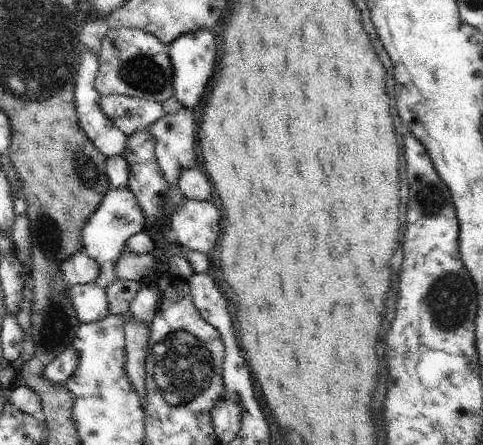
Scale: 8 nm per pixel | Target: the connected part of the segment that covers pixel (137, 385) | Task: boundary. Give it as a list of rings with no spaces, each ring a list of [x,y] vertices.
[[[127,317],[124,334],[126,337],[125,371],[133,389],[140,395],[141,405],[145,407],[147,394],[144,369],[150,359],[147,349],[150,326],[134,318]]]

